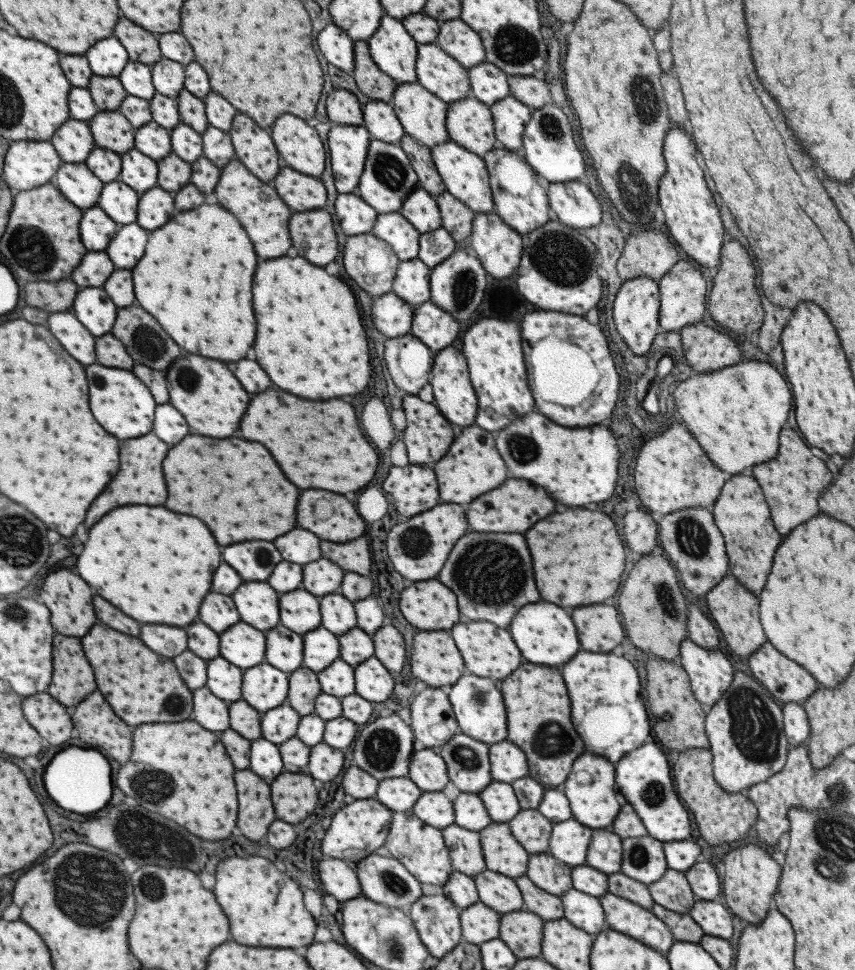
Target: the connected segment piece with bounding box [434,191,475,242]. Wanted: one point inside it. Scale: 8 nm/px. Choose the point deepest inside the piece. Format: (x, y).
(456, 219)

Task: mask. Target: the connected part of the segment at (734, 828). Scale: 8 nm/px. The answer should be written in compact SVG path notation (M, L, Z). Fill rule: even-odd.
M691 748L679 751L673 764L673 782L677 794L687 810L693 814L693 820L709 844L728 843L745 836L757 819L755 805L749 800L745 791L729 793L715 782L712 775L711 753L709 749Z

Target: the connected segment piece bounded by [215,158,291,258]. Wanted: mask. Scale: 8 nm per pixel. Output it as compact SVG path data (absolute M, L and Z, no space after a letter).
M236 158L231 159L220 170L217 186L215 186L217 204L227 208L247 232L251 244L255 246L255 254L261 258L279 258L291 248L291 240L287 234L287 220L289 208L279 200L279 196L267 184L259 182L251 176Z

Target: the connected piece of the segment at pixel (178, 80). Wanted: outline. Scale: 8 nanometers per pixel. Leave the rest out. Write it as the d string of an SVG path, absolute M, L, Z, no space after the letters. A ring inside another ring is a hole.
M160 57L150 65L151 82L155 93L176 97L184 88L184 65Z

